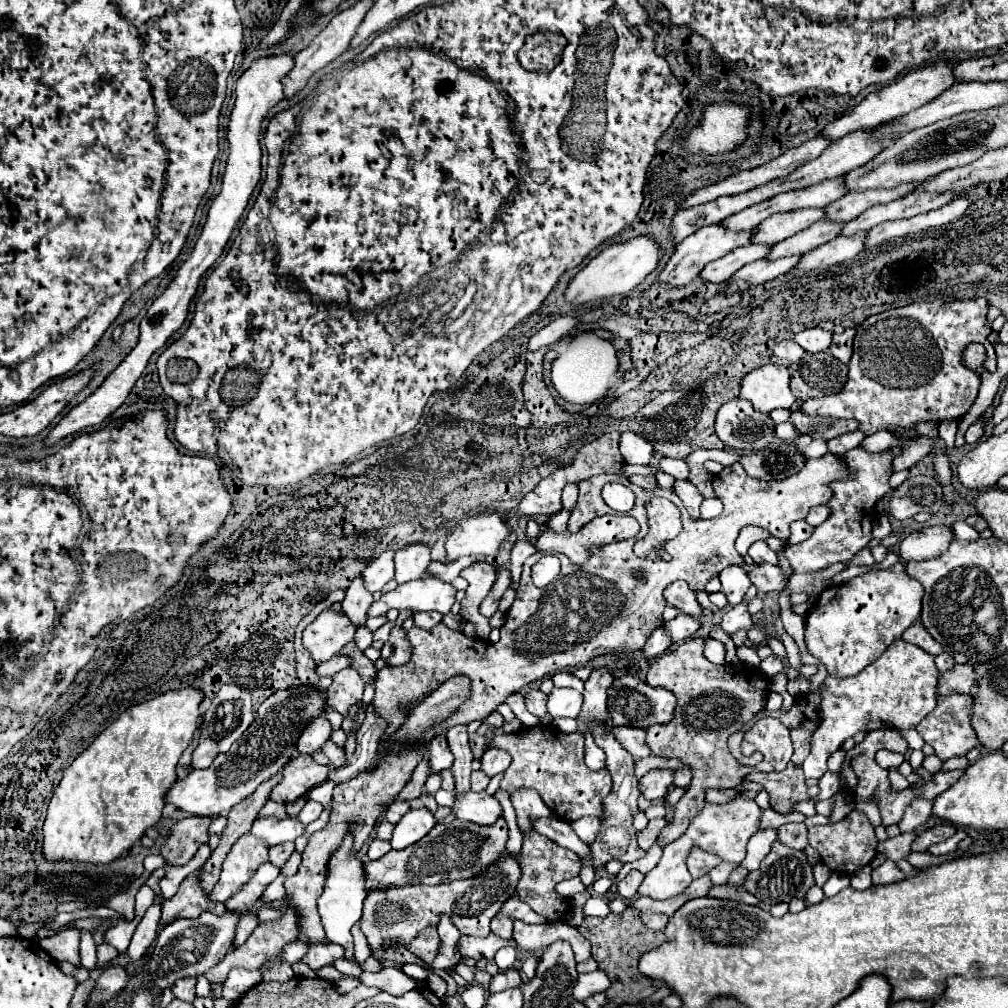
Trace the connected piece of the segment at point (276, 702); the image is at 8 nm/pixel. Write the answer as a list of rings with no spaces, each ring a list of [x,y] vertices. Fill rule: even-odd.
[[[304,685],[268,697],[260,705],[254,723],[230,747],[230,751],[218,755],[208,769],[192,769],[186,779],[178,779],[166,793],[166,803],[196,817],[218,817],[228,813],[298,753],[296,739],[300,737],[300,727],[304,727],[312,715],[320,715],[320,703],[324,703],[320,699],[324,699],[324,691]]]

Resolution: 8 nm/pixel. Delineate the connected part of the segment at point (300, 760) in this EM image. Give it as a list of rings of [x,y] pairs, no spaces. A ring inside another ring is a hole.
[[[300,753],[294,757],[286,769],[284,769],[284,779],[282,783],[272,791],[270,799],[278,803],[290,803],[298,797],[304,797],[314,785],[322,783],[328,779],[328,767],[318,765],[312,755]]]

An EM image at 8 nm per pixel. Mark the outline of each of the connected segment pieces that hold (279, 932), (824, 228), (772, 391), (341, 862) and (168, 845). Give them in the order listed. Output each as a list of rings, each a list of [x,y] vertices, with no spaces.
[[[288,907],[284,911],[284,915],[278,919],[278,921],[272,921],[272,923],[258,923],[258,927],[252,931],[252,935],[248,937],[248,941],[236,949],[232,949],[216,967],[208,969],[208,973],[204,973],[204,977],[210,981],[210,983],[224,983],[226,975],[230,969],[234,967],[244,967],[244,969],[258,969],[262,967],[266,961],[278,961],[284,945],[288,943],[294,943],[296,939],[300,937],[300,917],[296,915],[296,909],[294,907]]]
[[[820,219],[814,225],[810,225],[808,229],[798,231],[796,235],[776,243],[768,255],[768,259],[780,259],[780,257],[788,257],[788,255],[802,255],[808,253],[828,241],[832,241],[834,237],[838,237],[844,229],[844,223],[840,221],[830,221],[830,219]]]
[[[766,363],[752,369],[742,377],[740,399],[752,403],[760,413],[770,413],[774,409],[790,409],[796,397],[790,391],[790,373],[784,365]]]
[[[346,837],[344,843],[340,845],[340,849],[336,851],[336,855],[332,857],[332,863],[328,863],[328,879],[326,879],[324,893],[318,899],[318,913],[320,913],[328,941],[340,943],[346,949],[344,959],[356,961],[356,957],[352,955],[350,927],[362,917],[362,905],[366,899],[366,891],[364,891],[362,861],[358,859],[358,855],[350,855],[350,849],[352,849],[352,837]]]
[[[184,817],[184,819],[176,821],[170,827],[170,835],[166,837],[166,843],[160,847],[160,855],[166,859],[166,865],[186,865],[194,857],[198,847],[202,843],[208,843],[210,823],[212,823],[212,819],[196,819],[196,817]]]

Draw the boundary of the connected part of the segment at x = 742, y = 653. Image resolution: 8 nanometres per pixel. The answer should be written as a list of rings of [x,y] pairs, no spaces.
[[[738,647],[738,659],[742,661],[742,663],[746,663],[746,665],[750,665],[750,667],[758,667],[760,665],[760,657],[758,657],[758,653],[752,649],[752,647]]]

